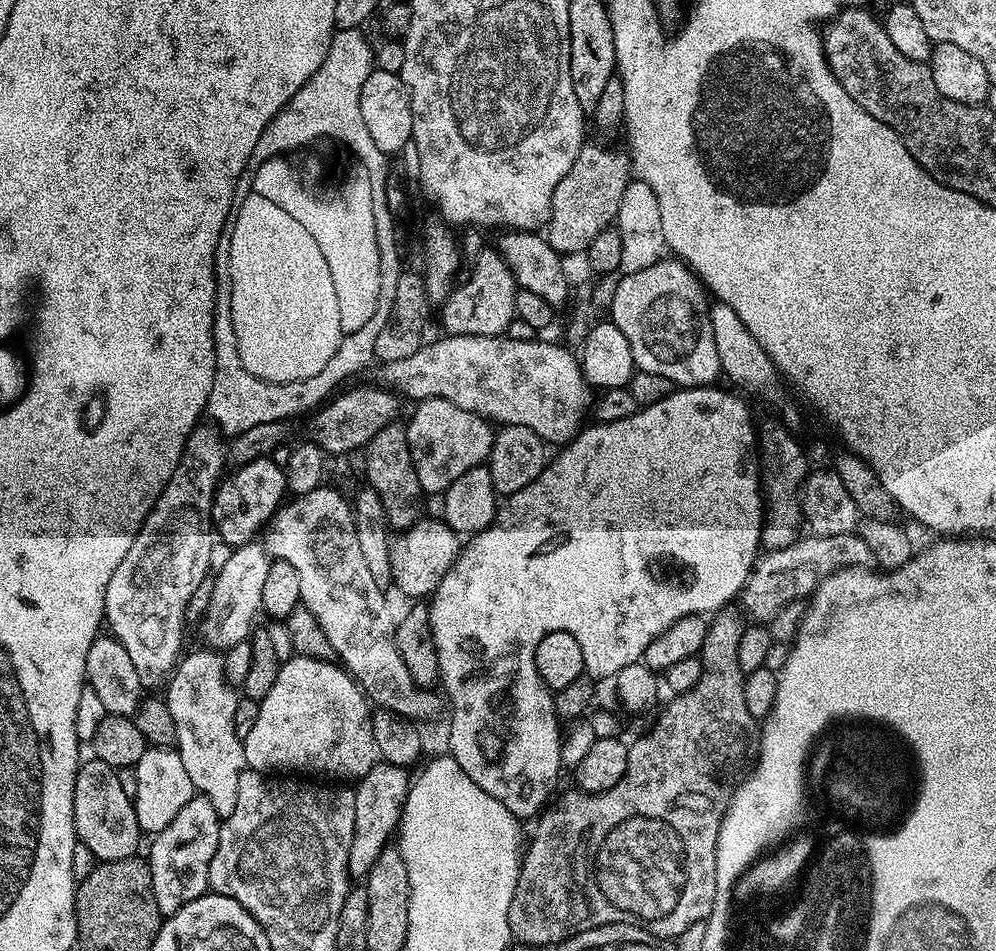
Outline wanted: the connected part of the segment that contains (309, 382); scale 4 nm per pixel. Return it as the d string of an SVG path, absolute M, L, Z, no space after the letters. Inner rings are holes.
M226 234L220 235L220 241L216 247L216 326L214 335L216 338L216 373L214 374L214 386L210 390L207 415L212 415L211 423L225 437L240 436L246 430L254 430L254 426L262 426L262 422L291 421L291 416L299 412L311 413L321 402L327 401L345 383L340 376L336 376L336 368L340 368L340 356L333 355L325 365L319 369L314 378L307 377L305 382L294 382L288 388L278 386L266 386L258 380L252 380L250 376L240 370L240 362L236 356L236 342L232 338L232 328L228 322L229 307L231 307L229 292L230 281L226 274Z

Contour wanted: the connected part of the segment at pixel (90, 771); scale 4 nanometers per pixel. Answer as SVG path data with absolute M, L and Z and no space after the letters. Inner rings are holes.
M88 758L76 770L74 782L74 826L76 839L90 850L96 862L131 860L140 848L142 831L135 816L133 797L126 795L118 782L117 769L106 762Z

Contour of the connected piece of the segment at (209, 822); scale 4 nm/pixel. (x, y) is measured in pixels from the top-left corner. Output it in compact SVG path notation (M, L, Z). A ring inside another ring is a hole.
M195 794L182 806L174 820L165 829L155 833L152 849L146 855L146 863L152 875L154 902L158 902L161 914L177 912L182 906L205 895L208 887L210 858L218 846L218 834L222 818L210 806L206 797Z

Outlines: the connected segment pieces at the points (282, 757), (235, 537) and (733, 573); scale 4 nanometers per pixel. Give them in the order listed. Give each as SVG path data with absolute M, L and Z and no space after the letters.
M293 655L281 663L278 678L274 678L274 686L270 686L270 694L266 694L266 698L258 703L258 718L254 718L250 734L242 737L244 762L251 771L303 774L308 778L327 778L332 782L359 782L377 764L378 753L371 732L369 701L360 685L339 663L331 659L315 660Z
M271 458L249 460L232 471L221 479L212 497L212 522L219 539L221 536L229 546L237 546L252 542L276 509L285 503L286 481L285 469L277 466Z
M720 387L680 388L653 405L641 407L622 421L589 423L557 451L560 453L553 460L551 457L545 463L537 480L530 482L530 486L522 486L522 490L497 507L496 516L488 528L475 533L461 547L448 573L436 583L428 604L428 621L440 667L439 683L444 684L452 699L451 709L459 710L468 708L468 704L476 704L476 696L524 696L524 692L512 692L512 660L534 656L542 628L544 632L574 634L578 646L582 646L585 669L596 678L615 678L626 666L640 662L646 646L650 646L658 634L674 626L678 618L715 614L727 609L731 605L728 603L743 593L744 584L762 552L760 535L764 529L766 505L760 483L758 427L752 421L751 410L739 400L740 396Z

